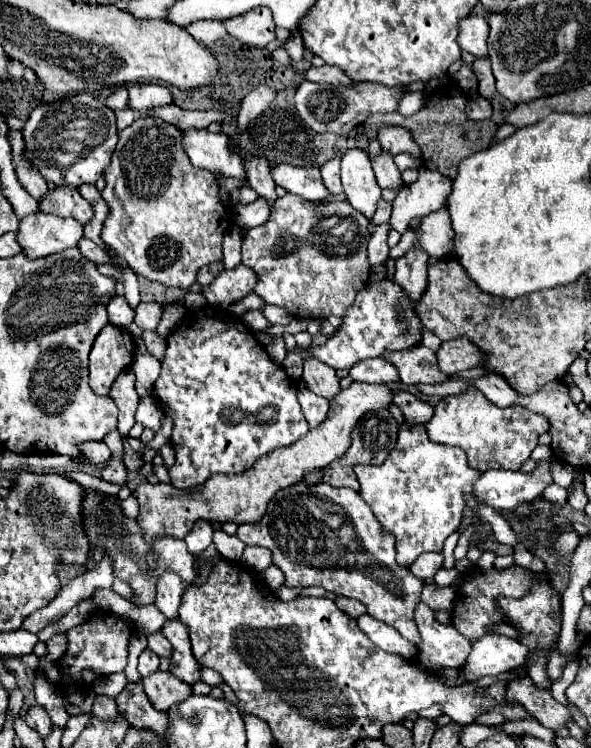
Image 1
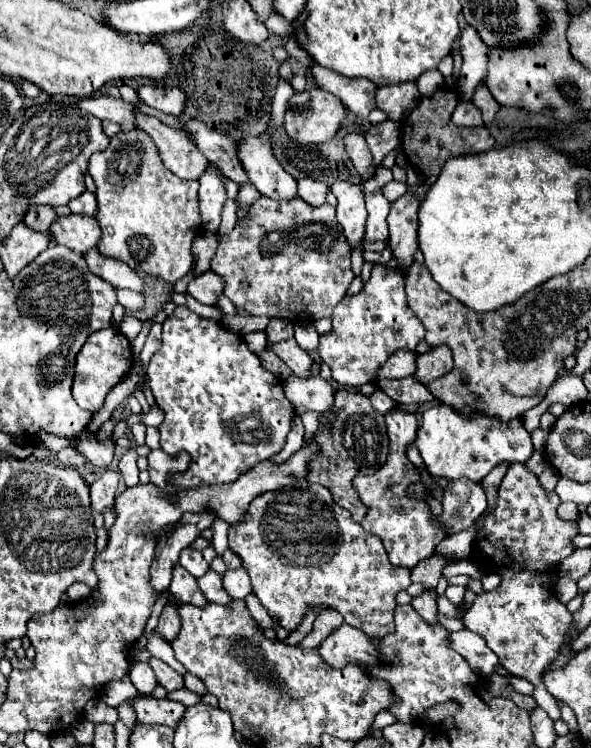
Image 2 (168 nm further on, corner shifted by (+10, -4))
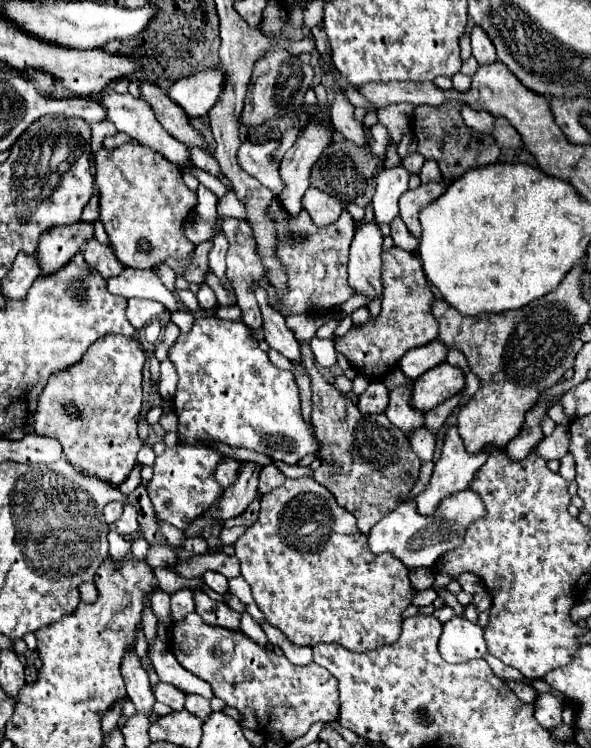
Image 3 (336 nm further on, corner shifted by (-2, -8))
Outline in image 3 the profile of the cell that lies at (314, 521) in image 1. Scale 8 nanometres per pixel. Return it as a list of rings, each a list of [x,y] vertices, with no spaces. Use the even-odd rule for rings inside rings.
[[[312,476],[286,480],[266,494],[260,502],[258,520],[236,540],[234,550],[258,608],[290,642],[298,646],[336,642],[348,650],[362,652],[388,646],[400,638],[402,612],[416,596],[410,570],[392,554],[374,556],[366,544],[366,536],[356,526],[356,518]]]

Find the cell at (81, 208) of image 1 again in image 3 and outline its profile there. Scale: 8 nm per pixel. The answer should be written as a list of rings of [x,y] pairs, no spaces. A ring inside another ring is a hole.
[[[92,238],[92,240],[88,240],[84,244],[82,254],[84,254],[88,266],[98,270],[104,278],[118,276],[124,270],[124,266],[116,260],[114,250],[110,246],[106,246],[106,244],[100,244],[96,238]]]

